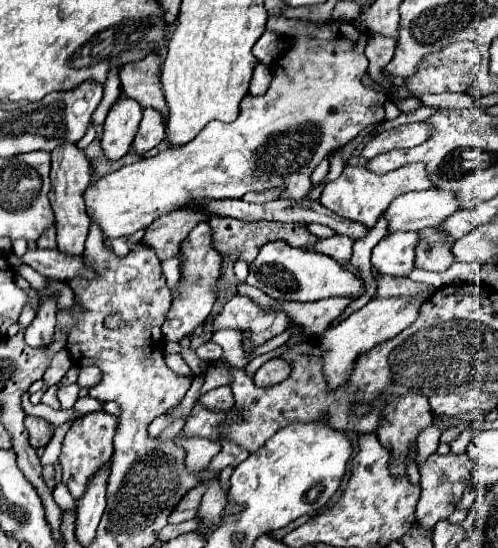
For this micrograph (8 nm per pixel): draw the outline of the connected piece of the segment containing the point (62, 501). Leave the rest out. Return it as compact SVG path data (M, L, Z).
M60 482L60 484L54 488L52 496L54 496L56 504L58 504L62 510L68 510L70 506L76 508L76 500L70 496L70 490L68 490L68 486L66 486L64 482Z

